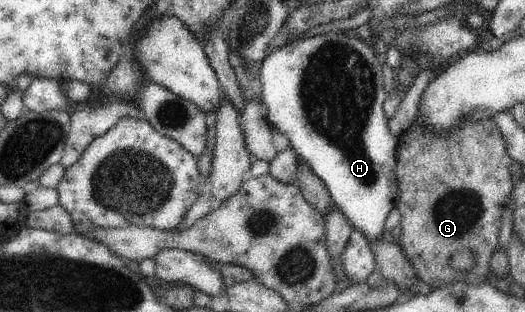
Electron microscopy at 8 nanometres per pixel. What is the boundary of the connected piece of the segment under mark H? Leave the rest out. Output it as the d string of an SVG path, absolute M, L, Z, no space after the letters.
M327 32L307 39L293 40L291 43L279 46L275 51L265 55L260 67L260 81L262 91L260 99L265 107L268 123L275 130L287 135L290 145L300 155L303 161L311 167L317 177L320 177L328 187L332 201L339 211L345 216L355 230L359 230L368 239L369 243L377 242L385 231L386 217L395 206L398 196L398 185L396 180L395 166L398 158L399 139L393 135L387 127L387 120L383 113L383 102L387 97L381 63L377 59L372 44L359 38L359 36L343 32Z

